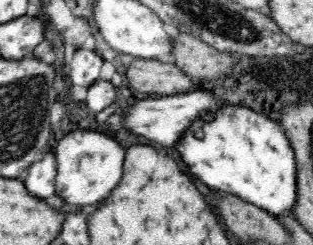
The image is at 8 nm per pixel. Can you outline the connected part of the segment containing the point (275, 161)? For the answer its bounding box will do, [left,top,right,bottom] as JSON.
[177,102,297,217]

